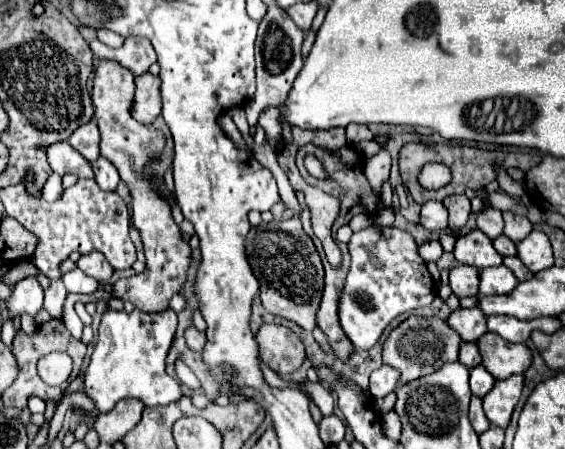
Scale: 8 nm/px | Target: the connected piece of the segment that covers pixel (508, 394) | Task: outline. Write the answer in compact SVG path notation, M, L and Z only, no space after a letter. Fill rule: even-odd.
M513 374L509 378L495 382L491 392L483 398L485 416L489 418L489 422L493 426L499 426L499 428L509 426L509 420L511 420L511 414L513 414L517 402L519 402L521 390L523 390L521 374Z

